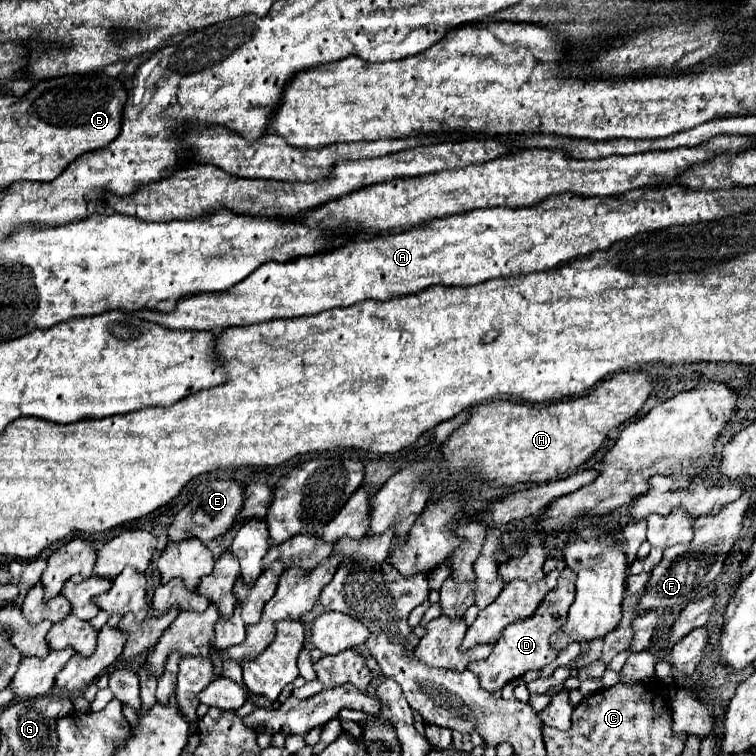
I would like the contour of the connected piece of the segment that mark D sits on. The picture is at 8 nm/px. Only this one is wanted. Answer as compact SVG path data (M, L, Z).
M556 561L556 567L560 569L558 587L546 595L546 599L540 603L540 609L534 613L534 617L530 617L528 621L516 621L516 623L508 625L508 629L504 629L504 635L500 637L500 643L494 645L490 657L468 665L468 669L480 677L480 685L484 689L488 689L490 693L496 689L502 689L508 681L522 677L526 671L540 671L542 667L546 667L548 663L552 663L556 659L558 651L554 651L550 647L550 635L554 631L558 631L560 625L564 625L564 621L568 617L568 609L570 609L570 605L574 601L574 593L576 593L574 591L576 575L572 573L572 569L566 567L562 561Z

